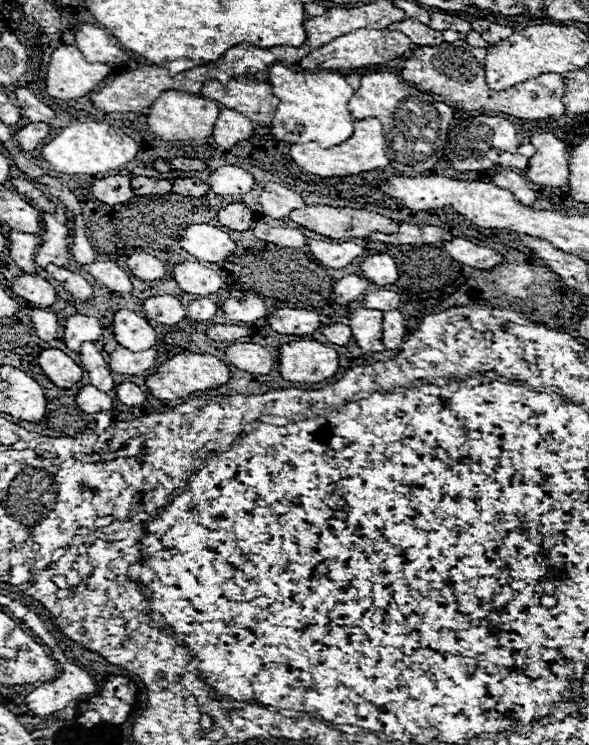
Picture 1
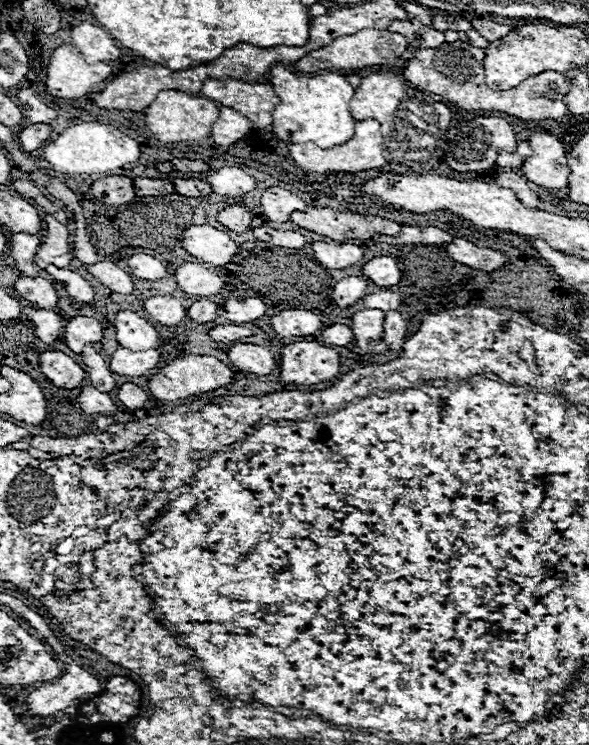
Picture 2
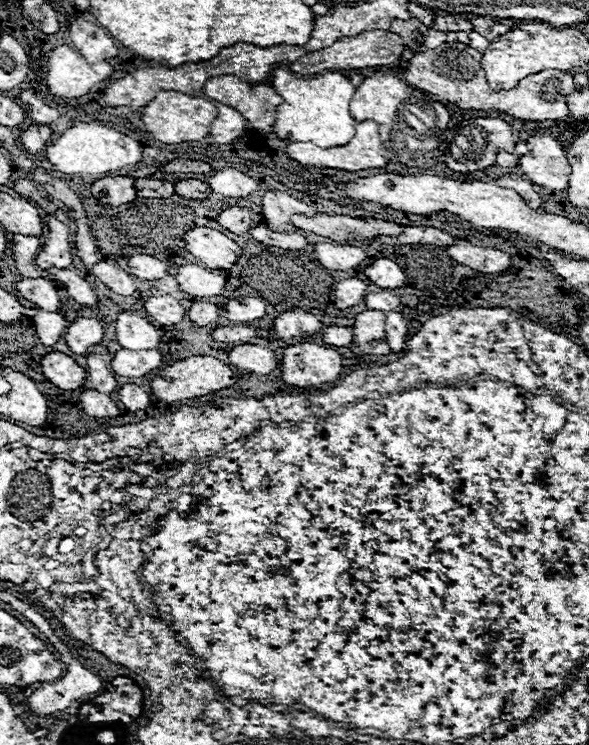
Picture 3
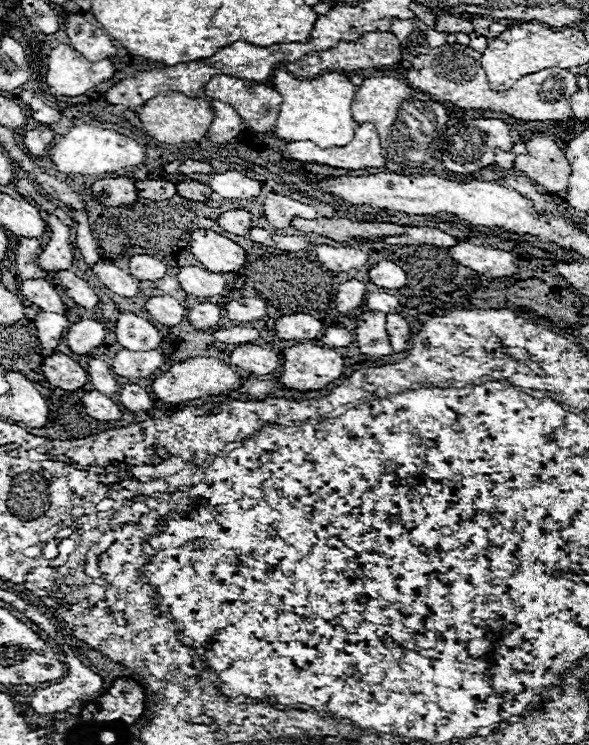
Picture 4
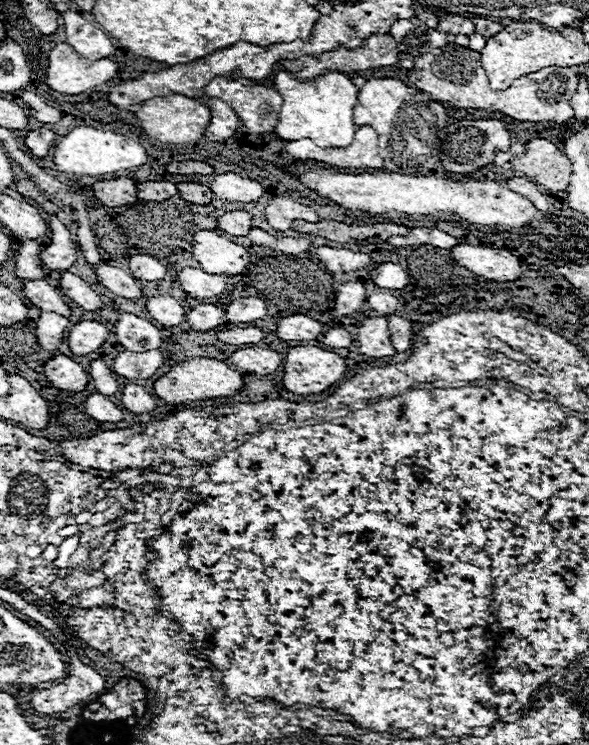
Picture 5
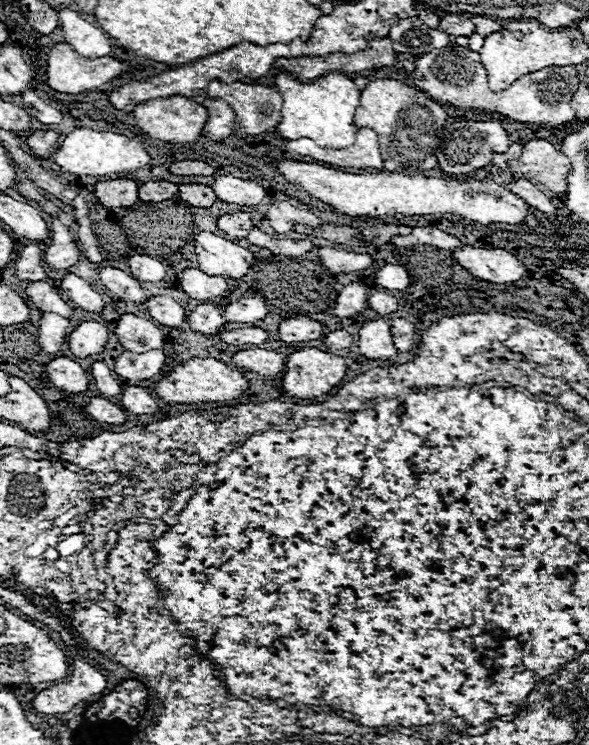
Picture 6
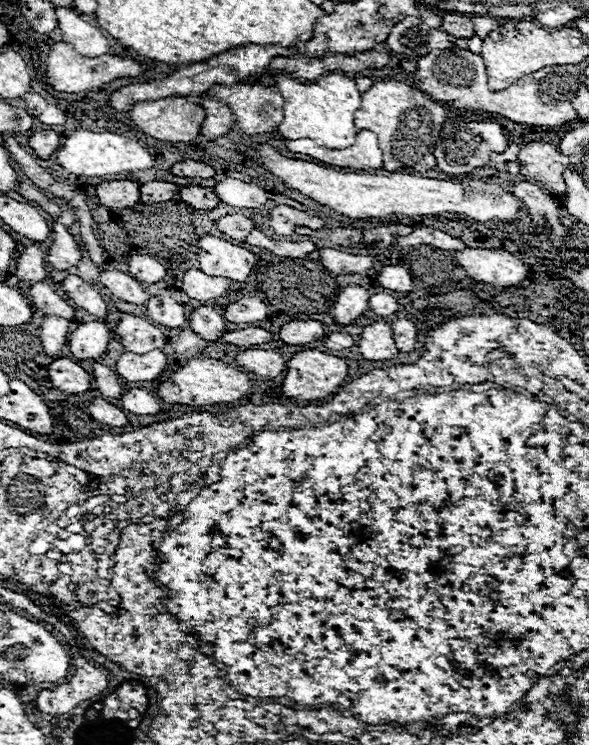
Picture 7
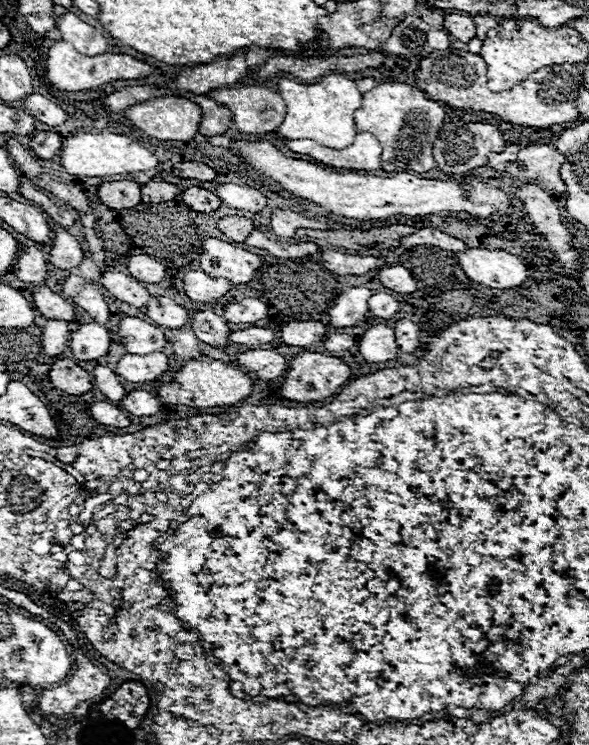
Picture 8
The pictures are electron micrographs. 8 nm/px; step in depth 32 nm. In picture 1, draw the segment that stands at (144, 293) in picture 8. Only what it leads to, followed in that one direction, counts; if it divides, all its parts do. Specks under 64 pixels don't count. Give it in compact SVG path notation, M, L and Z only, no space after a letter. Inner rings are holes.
M96 260L92 264L86 264L82 266L82 270L86 270L88 274L92 274L98 282L102 282L106 288L110 288L112 292L120 292L120 294L126 294L132 290L132 282L130 282L130 276L126 270L122 270L118 264L106 260Z

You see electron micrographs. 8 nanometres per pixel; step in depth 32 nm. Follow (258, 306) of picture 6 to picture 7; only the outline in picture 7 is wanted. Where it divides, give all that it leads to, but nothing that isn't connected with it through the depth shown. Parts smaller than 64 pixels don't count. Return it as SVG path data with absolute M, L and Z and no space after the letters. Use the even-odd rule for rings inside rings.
M240 298L226 306L226 320L240 324L240 322L258 322L268 316L268 308L260 298Z

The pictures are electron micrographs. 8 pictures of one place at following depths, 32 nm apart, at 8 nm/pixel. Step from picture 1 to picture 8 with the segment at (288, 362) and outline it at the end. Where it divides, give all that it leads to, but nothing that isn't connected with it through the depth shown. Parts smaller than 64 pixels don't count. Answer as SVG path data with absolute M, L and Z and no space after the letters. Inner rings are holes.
M302 352L292 358L282 384L282 396L294 402L324 400L350 378L350 368L342 358L320 352Z

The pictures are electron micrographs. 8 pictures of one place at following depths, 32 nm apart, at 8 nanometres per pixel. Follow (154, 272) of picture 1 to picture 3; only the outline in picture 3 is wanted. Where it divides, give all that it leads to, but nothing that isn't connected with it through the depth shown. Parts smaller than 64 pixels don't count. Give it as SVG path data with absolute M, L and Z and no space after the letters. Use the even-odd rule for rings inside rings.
M134 254L128 260L128 266L130 266L128 272L140 280L160 280L168 274L166 266L158 258L148 254Z

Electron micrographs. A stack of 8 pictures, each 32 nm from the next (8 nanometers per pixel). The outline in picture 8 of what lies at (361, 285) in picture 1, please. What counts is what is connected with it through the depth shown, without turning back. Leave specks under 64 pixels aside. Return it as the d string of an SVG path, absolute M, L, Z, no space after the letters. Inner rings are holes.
M360 286L346 288L328 312L330 324L336 328L348 328L348 326L356 326L358 322L362 322L368 312L370 296L372 292L368 288L360 288Z

